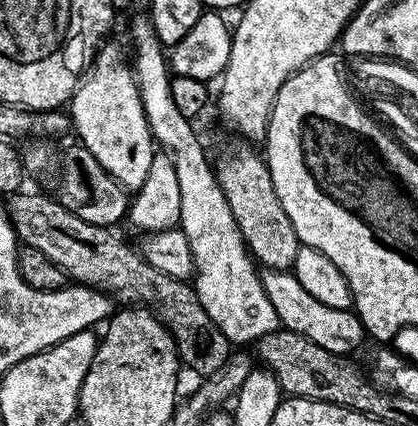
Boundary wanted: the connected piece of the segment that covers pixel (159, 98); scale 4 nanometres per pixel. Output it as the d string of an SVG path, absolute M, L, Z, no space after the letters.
M149 21L135 25L134 47L134 82L138 84L150 134L154 136L155 144L169 155L170 163L176 169L180 205L178 222L184 237L188 237L194 257L194 291L200 297L200 305L204 305L208 317L212 317L215 325L231 341L257 341L263 335L279 330L276 309L272 309L272 301L268 301L268 293L264 293L261 274L257 270L254 272L255 260L242 239L240 229L232 217L232 209L214 176L211 156L208 151L206 155L202 148L194 132L195 124L185 119L172 101L172 72L168 66L168 55Z

